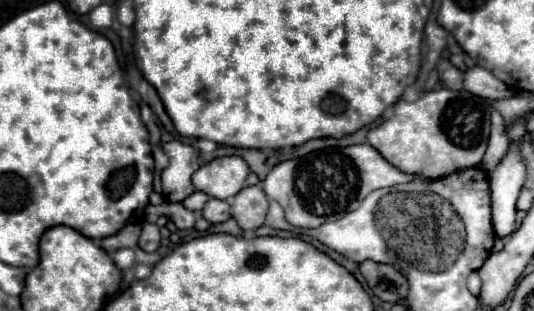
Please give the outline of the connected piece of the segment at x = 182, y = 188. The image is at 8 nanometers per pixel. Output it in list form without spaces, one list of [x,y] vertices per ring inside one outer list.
[[[168,141],[164,147],[168,155],[168,167],[162,171],[162,193],[168,201],[184,201],[190,193],[194,193],[194,185],[190,181],[192,173],[200,167],[198,151],[180,141]]]

